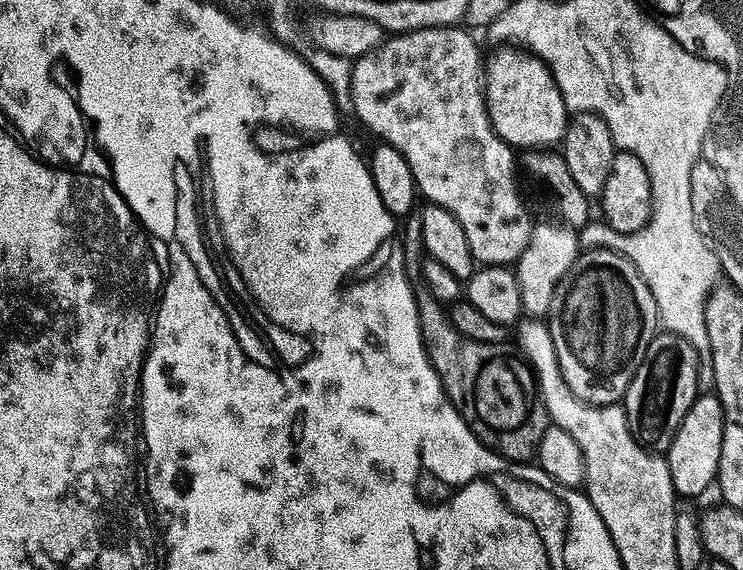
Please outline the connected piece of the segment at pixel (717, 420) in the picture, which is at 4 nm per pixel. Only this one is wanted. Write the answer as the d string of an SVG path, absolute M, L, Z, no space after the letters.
M715 394L697 395L686 418L674 434L672 445L666 449L666 459L672 485L684 496L700 496L708 487L713 487L720 471L720 447L724 441L724 411Z

